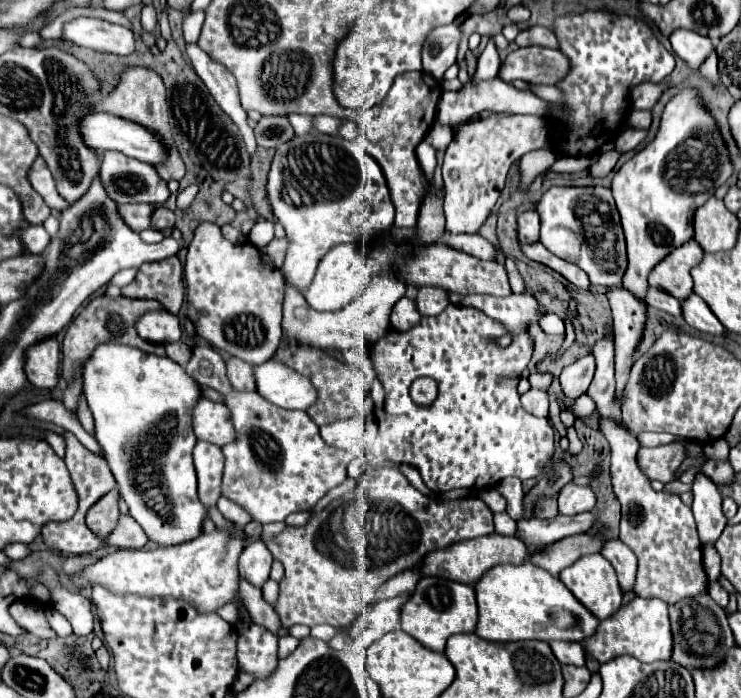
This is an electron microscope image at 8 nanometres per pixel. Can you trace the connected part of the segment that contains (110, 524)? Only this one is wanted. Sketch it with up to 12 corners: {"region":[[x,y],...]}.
{"region":[[115,488],[87,512],[87,526],[105,540],[119,520]]}

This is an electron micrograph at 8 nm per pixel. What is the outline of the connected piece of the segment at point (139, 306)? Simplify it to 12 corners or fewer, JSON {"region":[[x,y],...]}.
{"region":[[97,296],[67,328],[63,378],[103,342],[145,350],[133,324],[155,300]]}

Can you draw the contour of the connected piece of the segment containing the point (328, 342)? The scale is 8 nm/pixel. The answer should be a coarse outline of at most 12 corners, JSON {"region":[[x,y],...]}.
{"region":[[285,274],[285,342],[369,348],[407,296],[395,274],[371,276],[339,312],[311,310]]}

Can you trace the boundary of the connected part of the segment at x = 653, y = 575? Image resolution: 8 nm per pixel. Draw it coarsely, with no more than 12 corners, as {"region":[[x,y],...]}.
{"region":[[611,420],[611,484],[639,598],[709,590],[691,508],[655,492]]}

